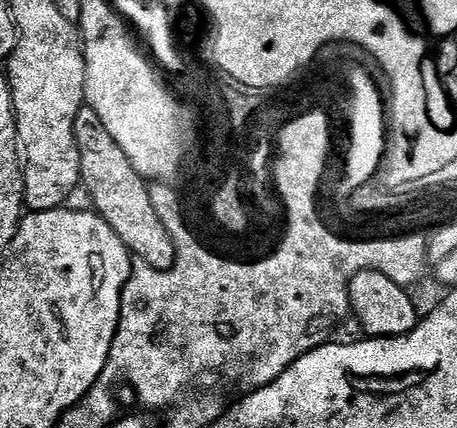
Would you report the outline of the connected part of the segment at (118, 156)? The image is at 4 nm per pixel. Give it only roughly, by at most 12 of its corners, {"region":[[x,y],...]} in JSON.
{"region":[[94,109],[74,122],[91,207],[153,273],[176,265],[153,193]]}

